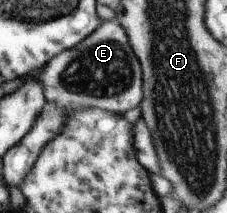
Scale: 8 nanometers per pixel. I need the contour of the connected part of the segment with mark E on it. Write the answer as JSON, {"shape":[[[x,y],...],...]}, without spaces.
{"shape":[[[111,20],[103,21],[77,46],[56,54],[41,70],[35,72],[34,79],[39,79],[43,83],[44,97],[49,103],[69,110],[98,108],[121,115],[131,108],[137,108],[143,100],[141,70],[139,60],[129,46],[123,27],[116,20]]]}

